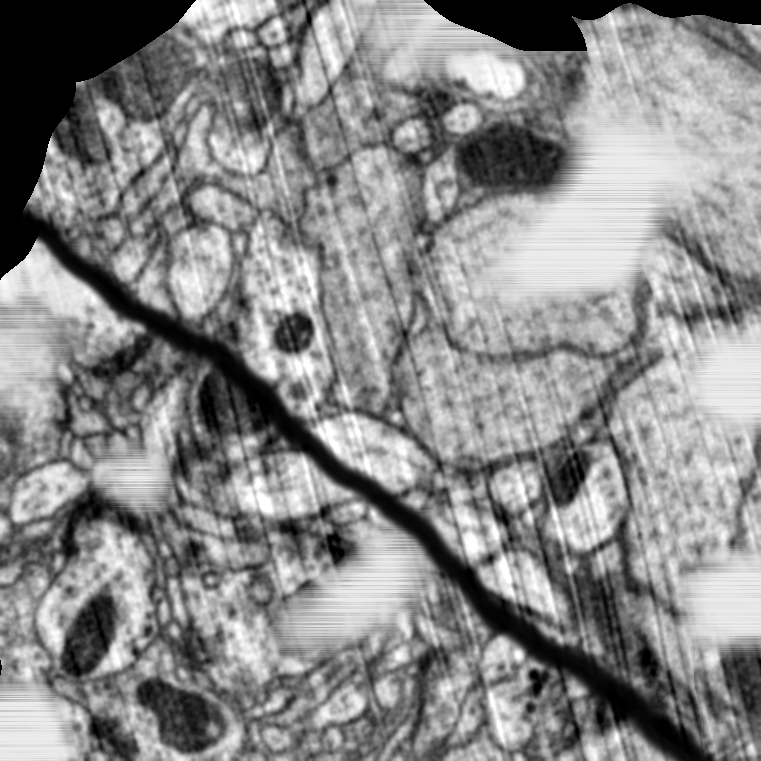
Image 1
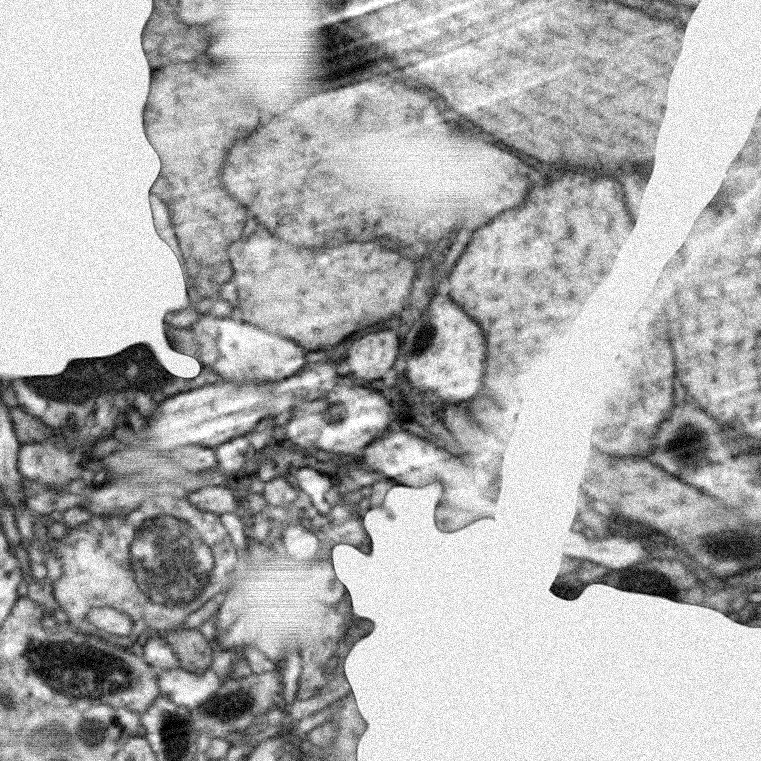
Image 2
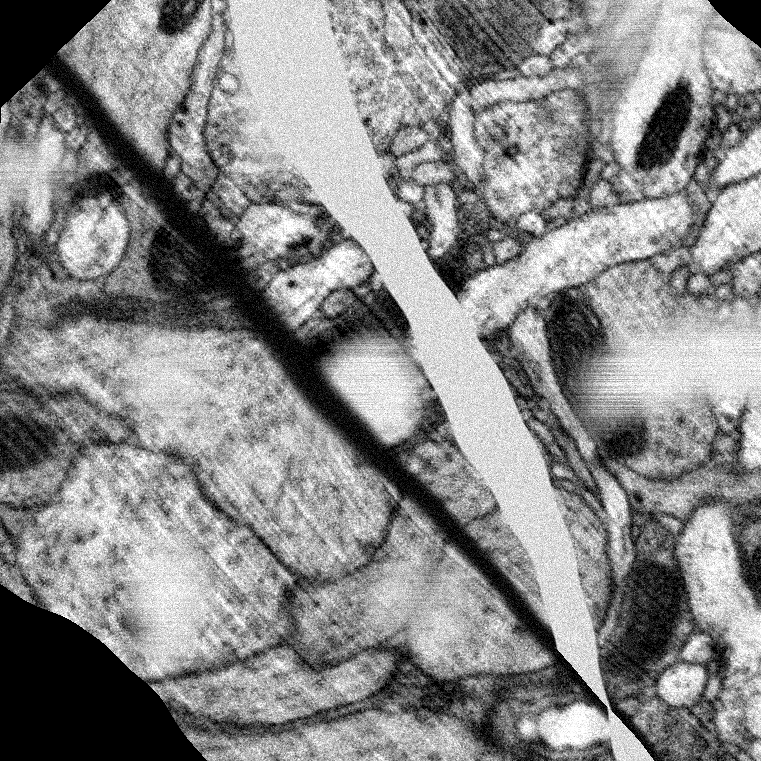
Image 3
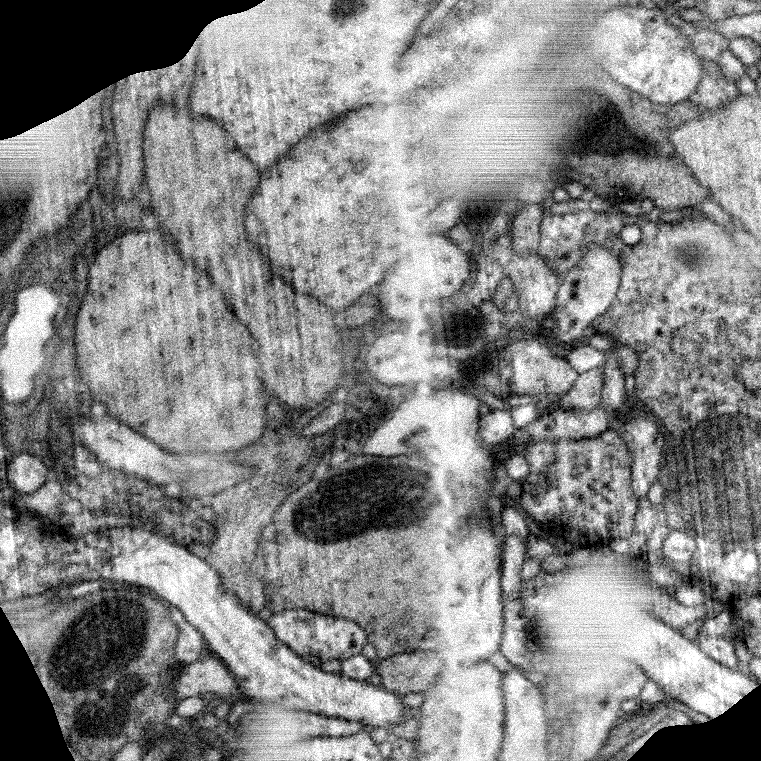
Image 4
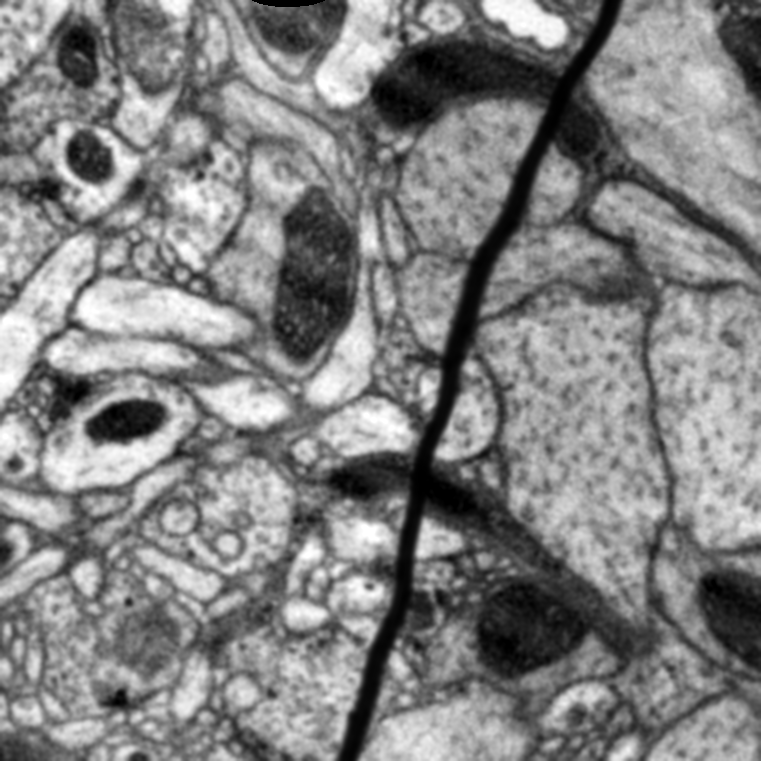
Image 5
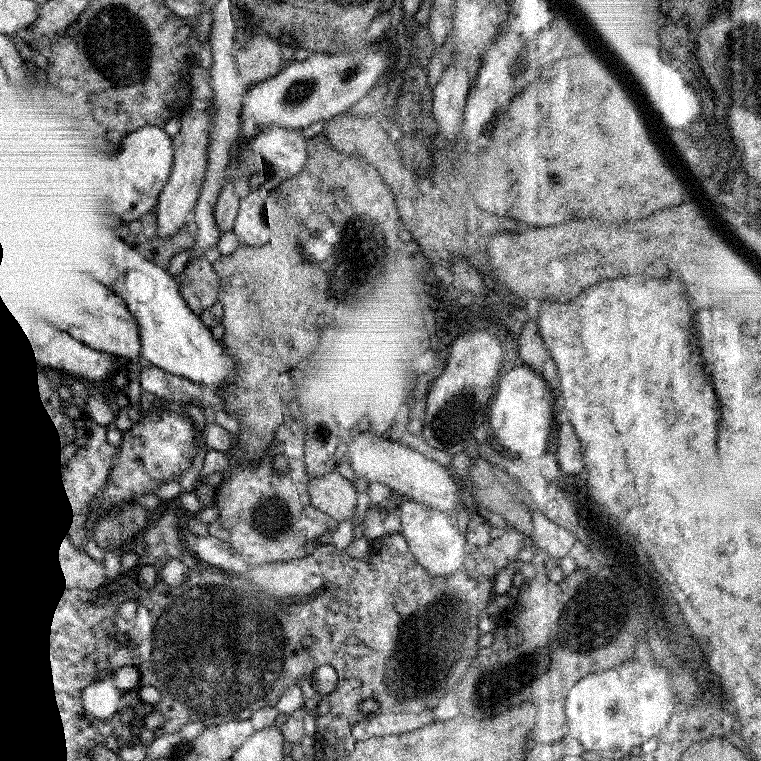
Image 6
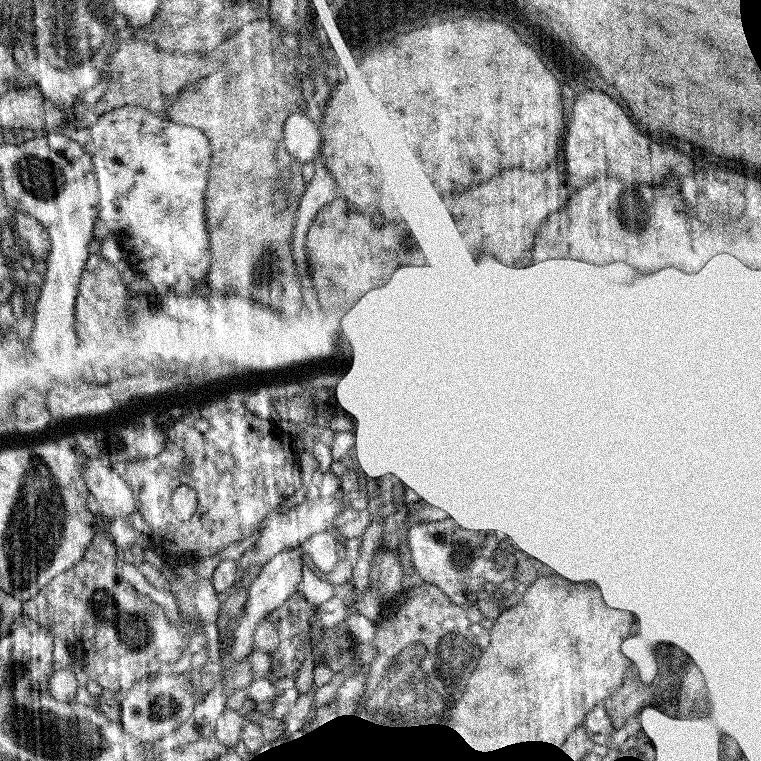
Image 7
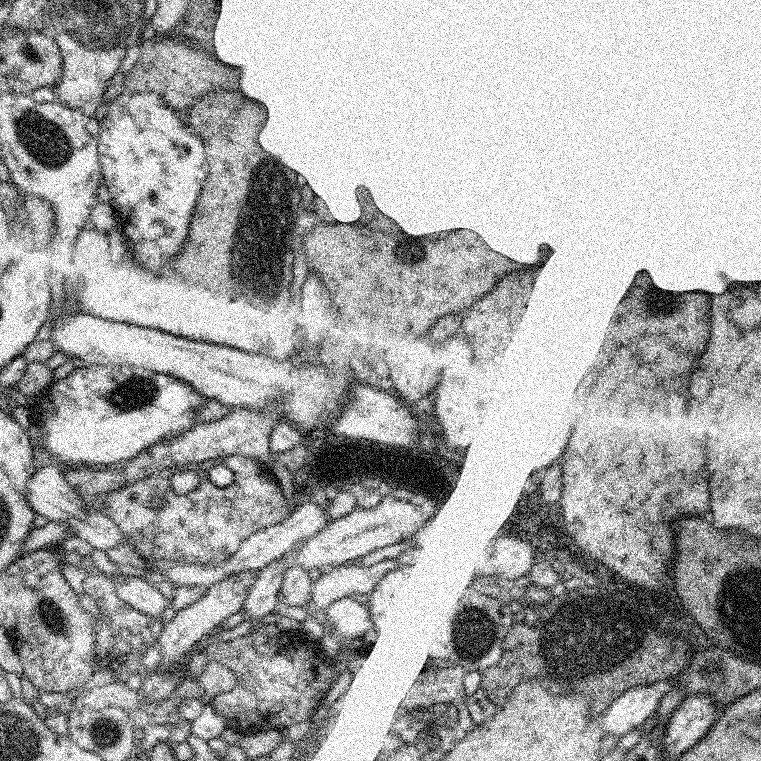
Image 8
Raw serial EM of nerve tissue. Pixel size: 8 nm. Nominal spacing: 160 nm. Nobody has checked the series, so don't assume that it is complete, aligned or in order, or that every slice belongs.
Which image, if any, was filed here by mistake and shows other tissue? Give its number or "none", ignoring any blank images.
none

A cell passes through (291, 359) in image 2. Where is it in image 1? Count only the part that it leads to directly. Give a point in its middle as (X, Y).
(358, 454)

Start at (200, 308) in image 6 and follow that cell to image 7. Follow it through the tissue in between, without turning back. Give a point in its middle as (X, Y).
(34, 237)

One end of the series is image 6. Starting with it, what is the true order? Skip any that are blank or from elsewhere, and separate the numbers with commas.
6, 4, 3, 5, 8, 7, 1, 2

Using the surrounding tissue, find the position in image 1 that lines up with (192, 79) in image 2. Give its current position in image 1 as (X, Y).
(370, 163)

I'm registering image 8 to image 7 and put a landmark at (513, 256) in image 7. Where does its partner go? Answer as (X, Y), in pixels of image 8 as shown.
(463, 288)

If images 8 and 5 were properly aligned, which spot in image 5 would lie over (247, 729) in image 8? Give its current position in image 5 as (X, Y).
(277, 745)

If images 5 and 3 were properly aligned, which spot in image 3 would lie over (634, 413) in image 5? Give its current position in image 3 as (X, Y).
(247, 512)

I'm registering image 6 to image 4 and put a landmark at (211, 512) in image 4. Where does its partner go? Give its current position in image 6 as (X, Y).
(421, 113)

